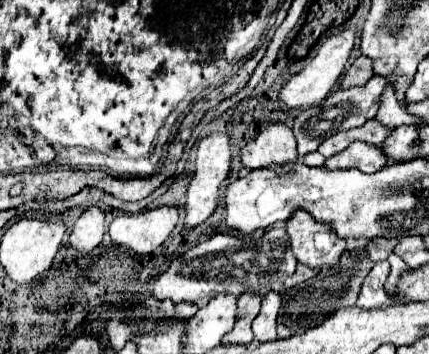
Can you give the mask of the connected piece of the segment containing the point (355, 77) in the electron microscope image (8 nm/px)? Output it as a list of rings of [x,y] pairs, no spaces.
[[[359,56],[349,70],[345,72],[345,76],[341,78],[341,88],[351,88],[351,86],[363,86],[369,78],[373,76],[373,62],[367,56]]]

